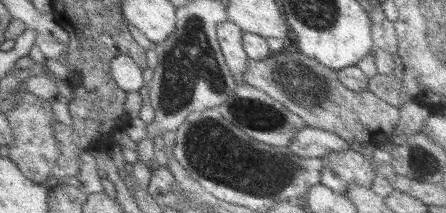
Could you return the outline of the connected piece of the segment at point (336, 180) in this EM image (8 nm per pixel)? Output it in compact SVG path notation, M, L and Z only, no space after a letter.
M352 149L330 152L322 160L319 183L334 193L346 194L346 186L354 183L371 188L372 179L378 174L370 160Z

